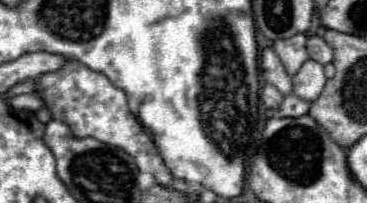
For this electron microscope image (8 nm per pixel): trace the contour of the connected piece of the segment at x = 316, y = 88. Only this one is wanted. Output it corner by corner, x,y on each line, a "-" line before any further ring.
306,60
298,70
298,74
292,76
292,86
294,86
292,94
306,102
314,102
320,96
324,84
326,84
324,66
316,64
314,60

